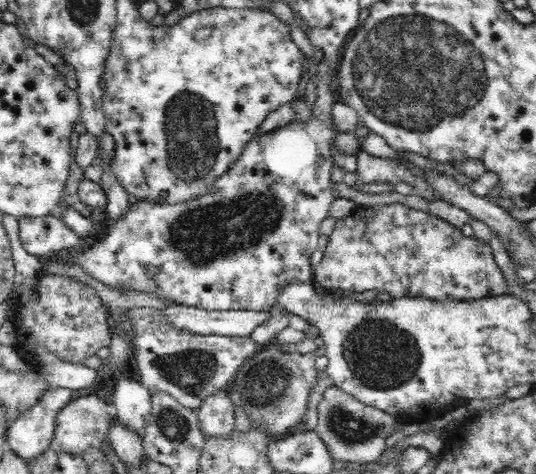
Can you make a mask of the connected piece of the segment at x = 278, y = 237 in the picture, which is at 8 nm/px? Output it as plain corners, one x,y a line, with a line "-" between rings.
326,55
323,56
323,60
317,67
317,80
316,92
317,97
314,102
314,111
310,121
300,122
293,121
281,128
276,128
270,132
259,135
249,143
247,143
241,154
237,157
237,160
232,164
232,167
227,169
223,175
217,179
209,189
206,195
200,196
196,199
187,200
187,202
179,204
167,204
167,203
151,203
147,200
138,200
136,203
131,203
127,208
127,212
120,219
115,221
113,227
110,228
109,233
104,240
101,240
96,245
93,245
87,252
82,251
80,248
69,248
53,252
51,256
61,257
61,259
75,261
75,263
81,265
85,272
93,279
115,288
121,288
123,285
127,285
130,289
138,291
153,293
163,299
169,304
185,305
188,307
195,307
198,309
205,309
208,311
224,311
224,310
252,310
255,312
269,311
273,305
277,305
276,298
278,292
287,284
293,281
309,282
313,281
314,267
311,265
309,258
317,245
320,244
319,238
322,237
319,234
319,227
321,222
328,217
329,208
336,199
333,195
333,185
331,181
331,169
333,168
334,161
331,155
331,146
334,146
334,140
338,131
333,129
334,121
332,120
332,106
336,102
336,93
333,90
337,88
330,84
331,79
335,79
335,71
329,68
326,61

